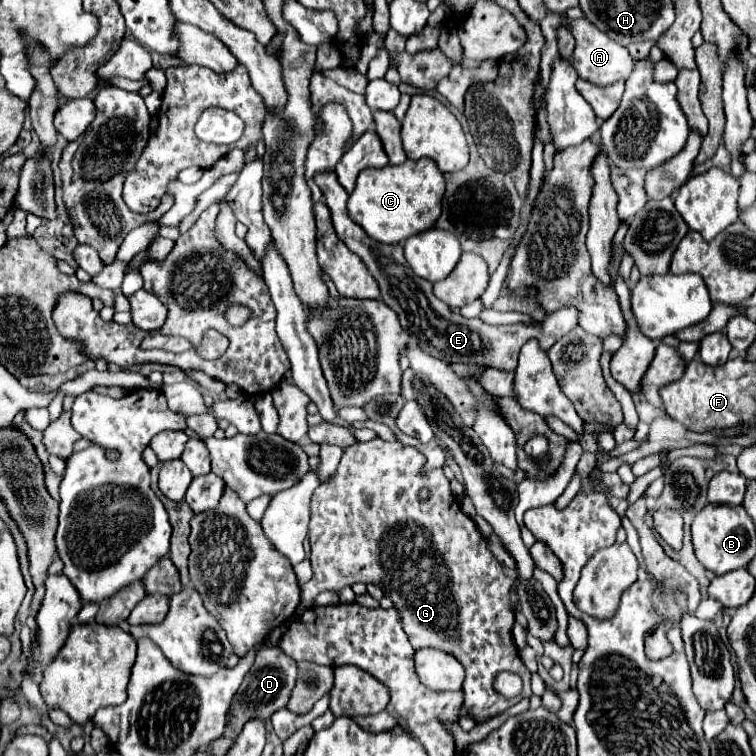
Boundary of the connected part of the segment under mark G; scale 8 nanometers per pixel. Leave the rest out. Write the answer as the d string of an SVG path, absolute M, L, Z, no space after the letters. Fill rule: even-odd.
M373 439L373 441L367 441L367 443L359 443L359 445L353 445L353 447L347 447L343 451L343 457L339 461L339 467L337 471L325 481L321 483L315 493L313 493L313 499L311 499L311 523L309 523L309 543L311 543L311 551L313 555L309 557L313 561L313 579L309 583L305 583L301 587L301 599L315 599L321 591L341 591L345 585L353 585L353 583L375 583L383 589L385 595L389 595L389 599L393 601L395 609L399 611L401 619L403 619L403 629L411 641L411 645L415 649L423 649L423 647L435 647L435 649L441 649L445 653L451 653L455 659L459 659L459 663L463 663L465 667L465 683L463 683L463 693L465 693L465 709L467 713L477 721L477 723L483 723L503 711L507 711L509 707L513 707L515 703L519 703L523 697L531 697L531 673L529 669L523 665L523 661L519 659L519 653L517 653L517 647L515 647L515 641L513 641L513 635L511 635L511 627L515 623L515 615L513 615L513 609L509 605L509 587L513 583L513 579L517 577L515 569L507 569L499 563L499 559L489 551L487 547L487 539L479 533L477 525L473 523L471 517L467 517L457 499L453 497L451 489L449 489L449 479L445 477L443 469L433 469L433 471L423 471L425 467L425 457L415 449L415 447L409 447L409 445L403 445L401 441L383 441L383 439ZM421 487L427 487L431 491L431 497L429 501L421 503L417 499L417 493ZM501 671L511 671L511 673L517 673L521 679L523 679L523 691L513 697L513 699L505 699L501 693L495 691L495 677L497 673Z

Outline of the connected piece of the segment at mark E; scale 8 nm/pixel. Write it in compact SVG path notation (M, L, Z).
M333 171L319 173L315 177L315 183L323 191L323 201L331 209L333 225L343 239L343 243L359 255L359 259L367 265L369 273L381 287L381 299L387 307L391 307L401 321L401 327L407 335L411 335L411 343L417 345L421 351L433 355L435 359L441 359L443 363L477 363L477 365L489 365L493 369L501 371L513 371L517 367L519 349L529 339L539 339L543 349L549 349L555 345L563 335L567 335L577 325L577 307L563 307L555 313L549 313L541 327L527 327L527 325L487 325L481 319L465 319L461 313L455 313L451 307L445 307L441 299L433 295L433 287L429 281L413 275L411 267L407 265L403 257L403 245L401 243L379 243L369 239L361 227L349 219L347 213L347 197L349 193L339 185Z

